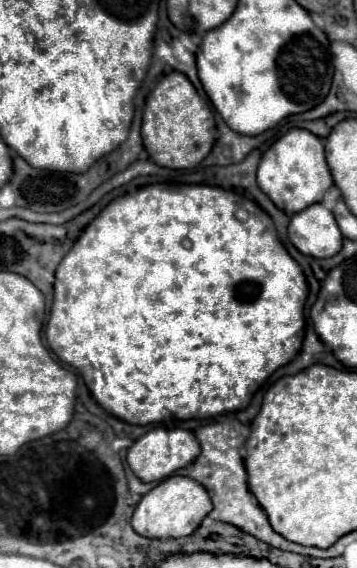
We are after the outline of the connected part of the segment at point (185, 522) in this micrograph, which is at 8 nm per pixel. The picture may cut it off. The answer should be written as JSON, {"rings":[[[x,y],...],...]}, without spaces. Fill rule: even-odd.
{"rings":[[[172,475],[164,481],[160,481],[152,491],[148,491],[142,501],[138,503],[134,515],[132,515],[132,527],[138,535],[150,537],[150,539],[168,539],[168,537],[186,537],[192,535],[202,519],[210,513],[212,501],[198,485],[198,481],[182,475]]]}

